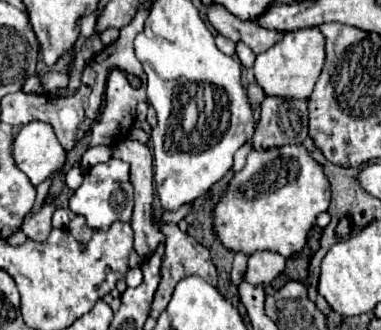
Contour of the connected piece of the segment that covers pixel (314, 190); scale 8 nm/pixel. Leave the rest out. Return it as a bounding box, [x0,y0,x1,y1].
[212,145,330,257]

